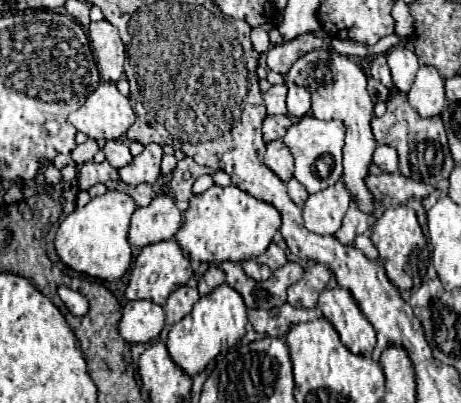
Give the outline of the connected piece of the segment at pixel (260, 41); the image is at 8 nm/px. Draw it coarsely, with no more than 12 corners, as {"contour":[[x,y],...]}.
{"contour":[[263,29],[251,31],[251,43],[257,53],[271,47],[269,35]]}

